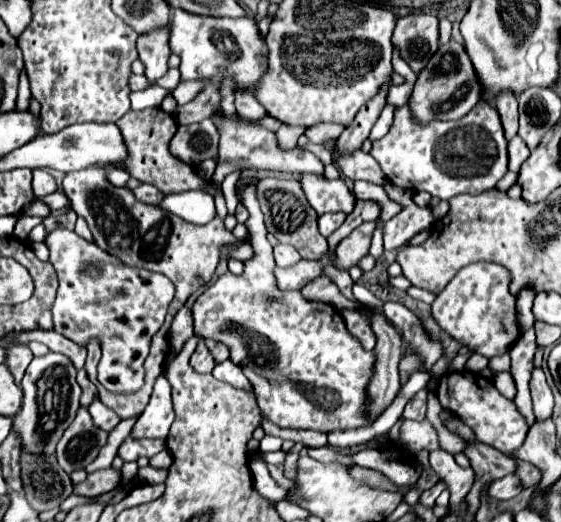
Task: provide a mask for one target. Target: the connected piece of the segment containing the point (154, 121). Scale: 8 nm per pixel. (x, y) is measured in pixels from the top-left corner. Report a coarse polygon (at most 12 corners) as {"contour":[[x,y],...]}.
{"contour":[[161,108],[129,110],[117,126],[129,174],[163,196],[205,190],[197,168],[169,152],[177,122]]}

